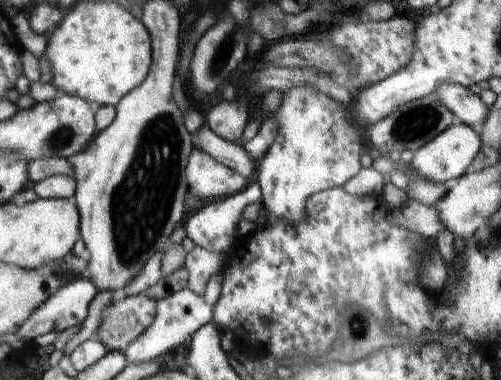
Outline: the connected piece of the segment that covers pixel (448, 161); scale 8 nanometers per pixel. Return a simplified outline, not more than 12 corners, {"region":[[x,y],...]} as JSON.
{"region":[[456,120],[408,166],[434,184],[471,170],[481,135]]}

